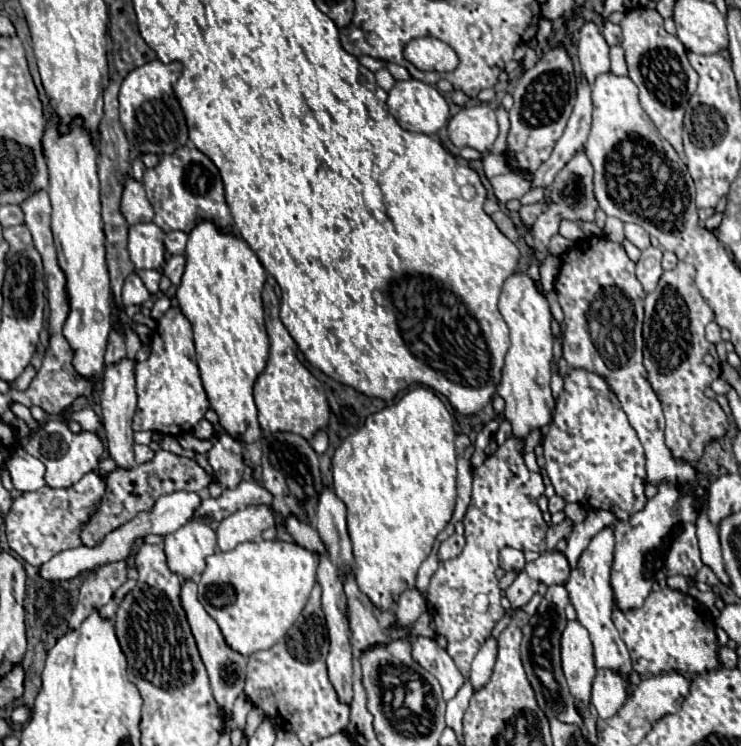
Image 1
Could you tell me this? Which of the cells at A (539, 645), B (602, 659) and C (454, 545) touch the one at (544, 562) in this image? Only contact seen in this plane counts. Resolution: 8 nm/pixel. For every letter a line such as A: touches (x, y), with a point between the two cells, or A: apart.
A: touches (557, 585)
B: touches (568, 577)
C: apart

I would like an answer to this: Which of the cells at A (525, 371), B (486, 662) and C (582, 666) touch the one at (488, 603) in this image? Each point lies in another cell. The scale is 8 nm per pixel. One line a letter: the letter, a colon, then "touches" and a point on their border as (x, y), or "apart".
A: touches (517, 438)
B: touches (474, 657)
C: apart

